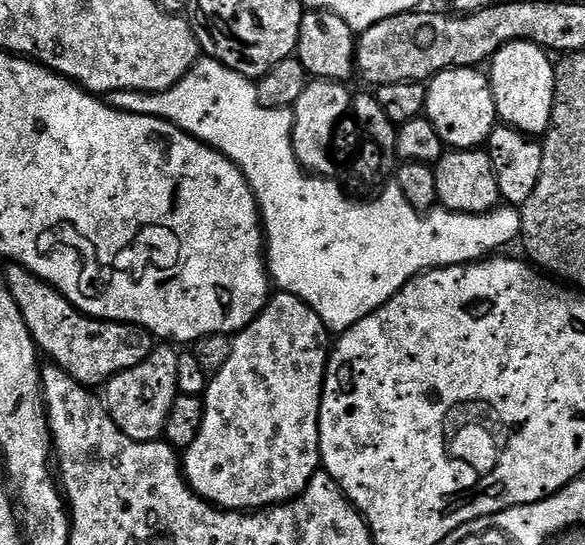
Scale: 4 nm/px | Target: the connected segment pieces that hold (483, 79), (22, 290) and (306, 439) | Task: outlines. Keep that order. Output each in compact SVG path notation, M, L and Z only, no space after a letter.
M451 68L427 81L428 97L424 107L426 119L452 150L476 150L497 127L496 103L487 75L476 68Z
M9 263L2 278L22 310L22 318L37 349L57 364L70 378L85 386L103 386L122 370L130 370L144 361L154 347L152 333L136 324L121 324L119 320L97 320L79 312L58 289L38 278L21 264Z
M277 291L269 299L267 306L256 315L254 322L243 330L235 333L230 359L226 366L218 370L209 379L208 389L203 394L204 417L202 418L202 430L198 430L198 438L183 453L182 467L184 479L188 481L192 491L201 496L207 504L211 504L217 510L226 512L250 512L271 508L273 504L286 504L301 496L308 489L308 483L314 478L316 472L321 471L320 462L320 403L324 393L324 375L328 372L328 358L330 355L330 333L328 327L318 318L316 311L298 297L291 296L289 292Z

